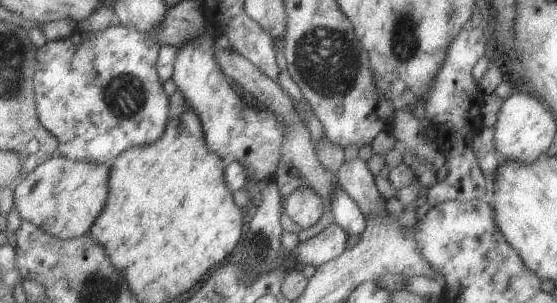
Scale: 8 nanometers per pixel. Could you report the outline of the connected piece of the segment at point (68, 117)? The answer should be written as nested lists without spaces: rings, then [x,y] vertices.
[[[119,22],[108,27],[108,29],[88,33],[87,31],[77,30],[72,37],[61,40],[47,40],[39,49],[38,67],[35,73],[35,92],[37,101],[37,112],[40,121],[48,131],[52,132],[60,140],[58,154],[69,157],[74,161],[92,162],[95,164],[110,164],[120,154],[130,150],[134,146],[147,146],[163,138],[166,133],[167,125],[170,123],[170,99],[164,91],[163,80],[159,74],[159,53],[161,44],[152,39],[148,34],[143,34],[137,29],[124,26]]]

